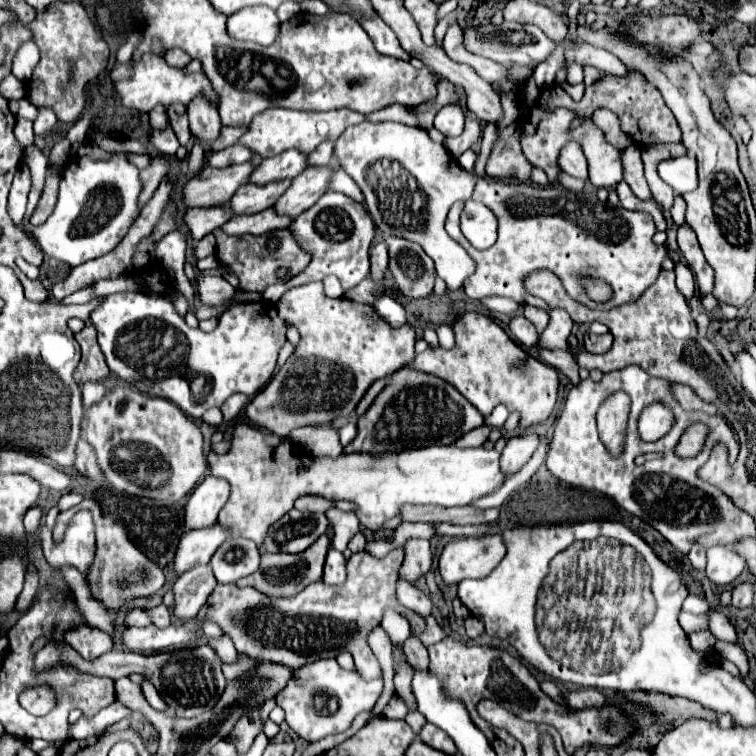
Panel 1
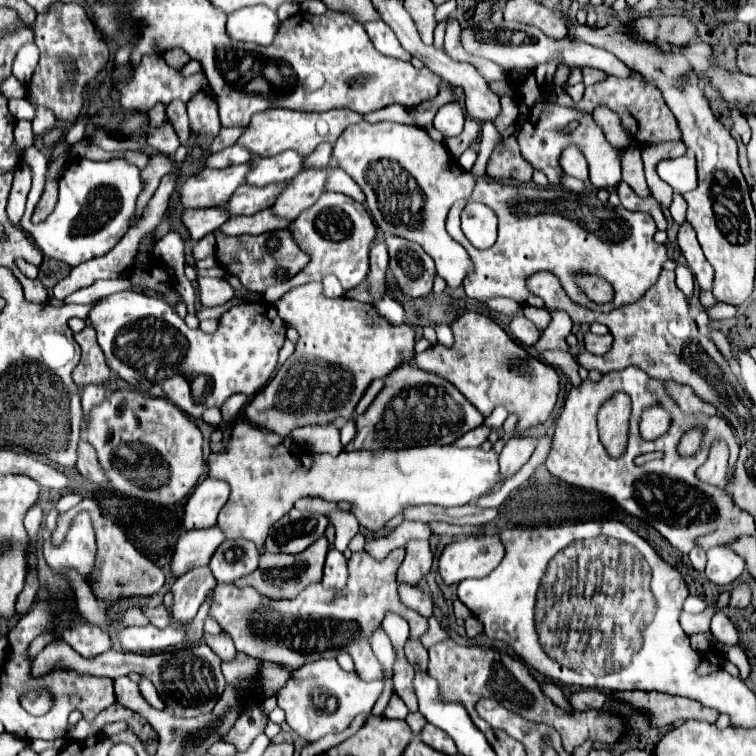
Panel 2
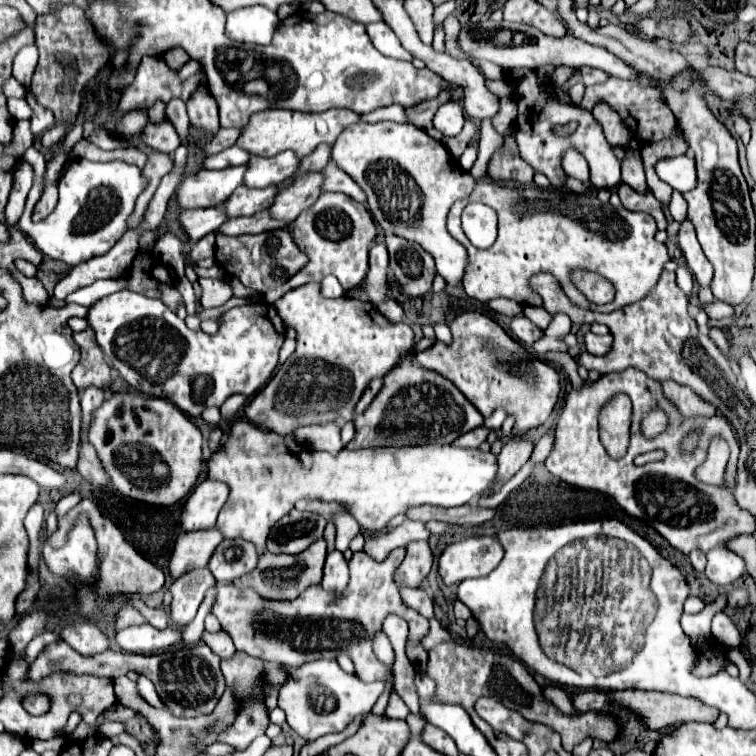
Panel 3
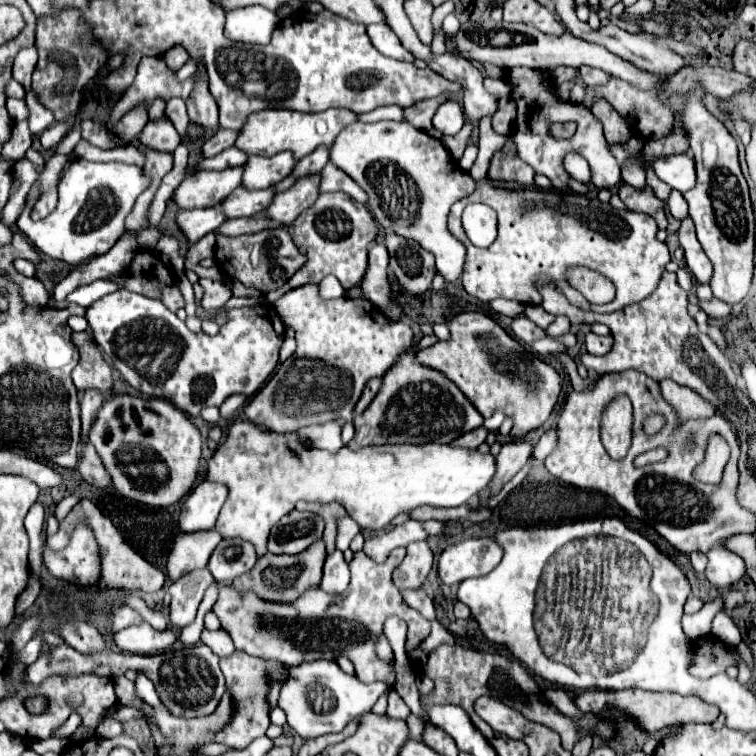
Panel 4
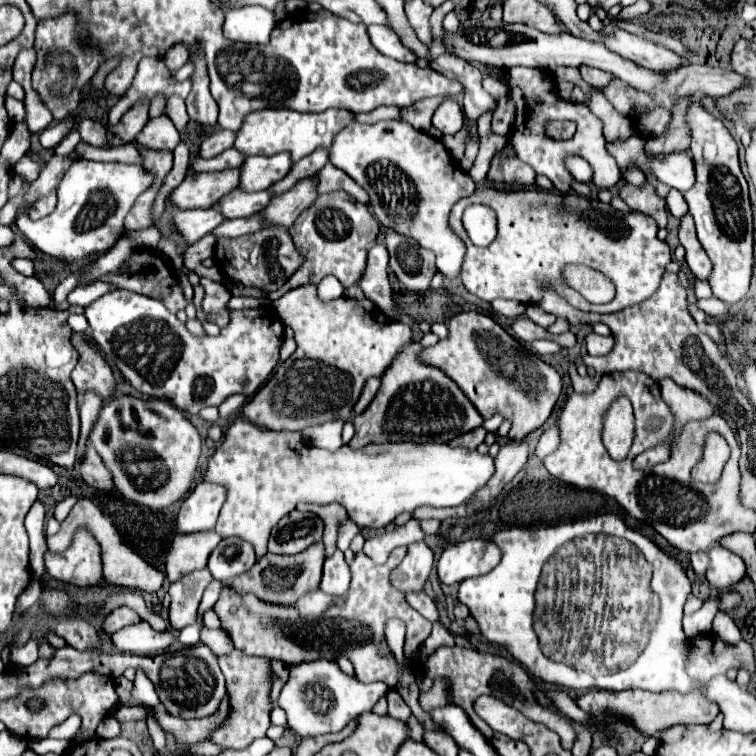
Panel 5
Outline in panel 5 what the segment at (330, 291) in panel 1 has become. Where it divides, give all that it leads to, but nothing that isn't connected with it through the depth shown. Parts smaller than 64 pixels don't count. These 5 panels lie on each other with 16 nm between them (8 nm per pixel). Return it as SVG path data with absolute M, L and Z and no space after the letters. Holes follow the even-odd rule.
M326 276L316 288L318 288L318 298L324 302L330 302L330 300L342 296L342 290L344 290L336 276Z

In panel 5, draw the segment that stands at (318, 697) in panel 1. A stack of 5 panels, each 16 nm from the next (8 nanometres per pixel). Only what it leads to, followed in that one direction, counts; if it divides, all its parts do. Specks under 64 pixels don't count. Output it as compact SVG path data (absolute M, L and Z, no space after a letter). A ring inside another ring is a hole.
M314 660L290 666L290 678L284 684L278 706L288 714L288 726L300 736L318 736L328 732L340 732L350 720L374 708L384 696L386 688L380 682L362 684L352 676L346 676L336 662Z

